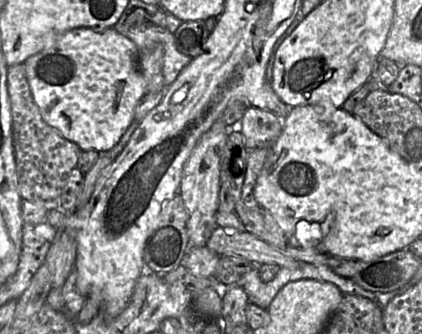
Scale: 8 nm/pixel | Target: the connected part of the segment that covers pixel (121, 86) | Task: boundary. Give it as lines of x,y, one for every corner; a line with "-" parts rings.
113,27
104,31
95,31
91,28
74,28
61,34
51,47
27,58
24,62
27,80
43,120
65,139
78,145
81,151
95,150
98,153
110,151
120,141
128,126
134,121
134,111
137,102
146,93
146,82
138,66
138,51
139,49
133,41
118,33

